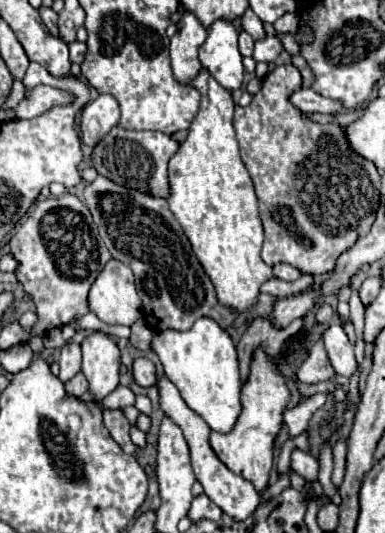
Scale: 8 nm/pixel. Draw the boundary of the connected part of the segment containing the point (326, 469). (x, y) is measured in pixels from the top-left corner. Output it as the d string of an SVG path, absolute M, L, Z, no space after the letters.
M326 444L324 450L322 450L322 454L320 454L320 474L318 474L318 482L322 484L324 494L328 498L332 498L336 494L336 488L332 486L330 476L332 476L332 448Z

